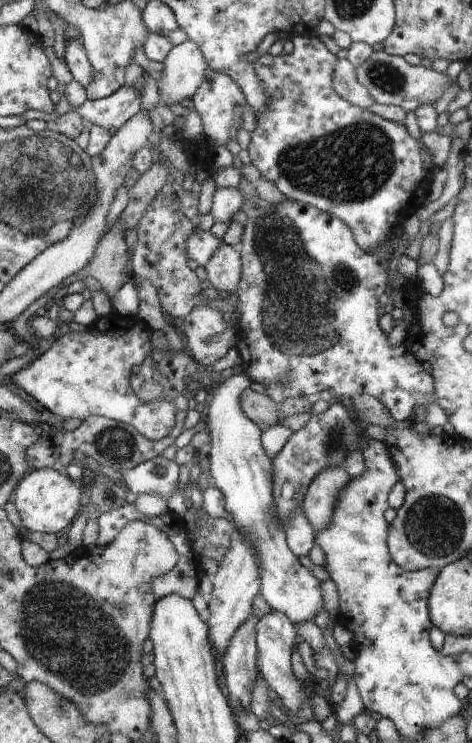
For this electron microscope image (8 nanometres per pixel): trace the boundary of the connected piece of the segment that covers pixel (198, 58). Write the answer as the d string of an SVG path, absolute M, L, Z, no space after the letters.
M188 39L179 45L173 46L163 60L163 75L156 81L162 102L170 107L172 104L184 100L184 98L190 100L198 92L198 87L204 80L207 68L207 62L202 51L192 40Z

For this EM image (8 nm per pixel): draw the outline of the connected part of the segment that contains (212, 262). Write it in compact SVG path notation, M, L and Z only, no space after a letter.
M220 243L212 258L204 265L207 278L214 288L232 292L241 279L241 256L231 245Z

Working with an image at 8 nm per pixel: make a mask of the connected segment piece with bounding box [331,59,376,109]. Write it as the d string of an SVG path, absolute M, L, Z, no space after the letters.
M338 59L332 75L332 88L340 98L346 99L354 106L367 109L376 103L368 89L357 81L355 66L346 59Z

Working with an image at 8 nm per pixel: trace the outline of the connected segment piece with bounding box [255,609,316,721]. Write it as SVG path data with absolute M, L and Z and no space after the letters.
M272 609L271 612L262 615L256 621L255 641L257 642L257 666L261 678L267 686L276 692L278 700L287 709L290 715L296 715L304 720L316 720L312 710L311 698L302 692L302 682L294 678L290 657L292 656L292 644L296 634L295 625L285 614Z

